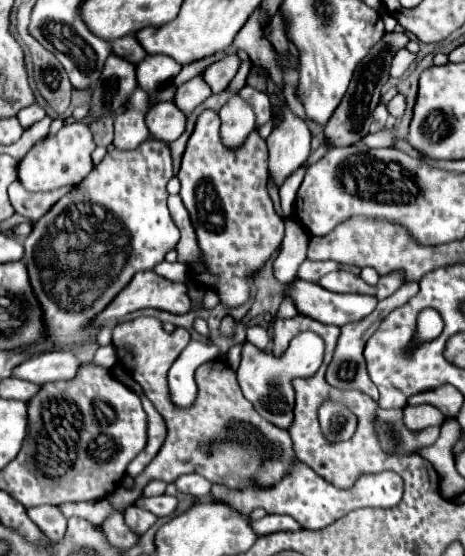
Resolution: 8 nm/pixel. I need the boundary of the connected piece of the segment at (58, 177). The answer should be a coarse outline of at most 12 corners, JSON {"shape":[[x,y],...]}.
{"shape":[[66,124],[30,148],[18,178],[30,192],[82,182],[96,144]]}

